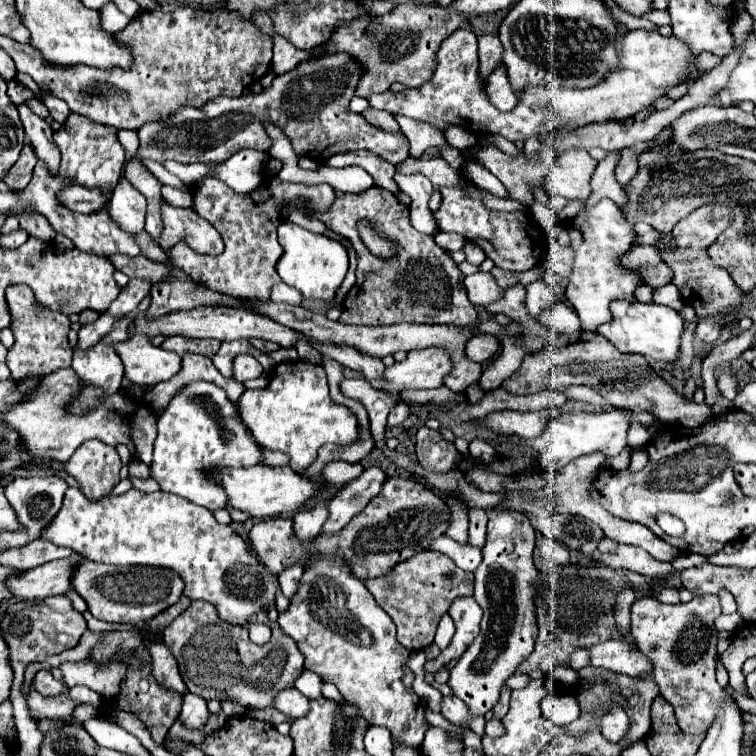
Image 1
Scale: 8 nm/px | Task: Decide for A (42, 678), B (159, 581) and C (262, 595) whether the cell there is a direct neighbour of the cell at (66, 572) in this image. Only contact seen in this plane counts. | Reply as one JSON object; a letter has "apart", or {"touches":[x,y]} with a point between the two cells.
{"A":"apart","B":{"touches":[73,574]},"C":{"touches":[80,554]}}

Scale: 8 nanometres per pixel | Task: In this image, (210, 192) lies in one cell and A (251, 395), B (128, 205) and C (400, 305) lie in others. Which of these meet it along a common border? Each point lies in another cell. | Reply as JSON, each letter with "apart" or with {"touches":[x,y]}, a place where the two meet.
{"A":"apart","B":"apart","C":{"touches":[327,207]}}

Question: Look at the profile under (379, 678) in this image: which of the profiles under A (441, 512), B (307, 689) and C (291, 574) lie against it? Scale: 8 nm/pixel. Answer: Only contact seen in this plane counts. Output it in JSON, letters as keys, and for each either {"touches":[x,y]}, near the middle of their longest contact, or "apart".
{"A":{"touches":[345,562]},"B":{"touches":[314,672]},"C":{"touches":[298,581]}}

